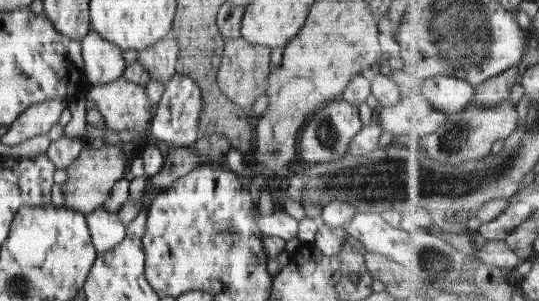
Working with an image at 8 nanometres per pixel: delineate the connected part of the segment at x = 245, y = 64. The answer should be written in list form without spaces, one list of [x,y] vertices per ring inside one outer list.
[[[242,37],[228,40],[223,49],[219,72],[217,73],[217,84],[222,93],[239,105],[251,121],[259,115],[251,111],[253,101],[261,97],[267,88],[267,77],[270,71],[270,47],[266,45],[254,45],[246,42]]]

